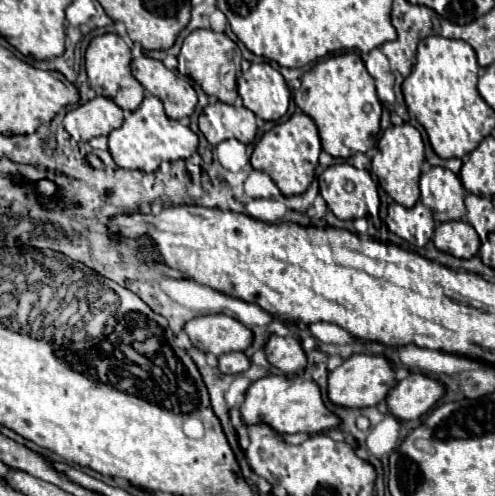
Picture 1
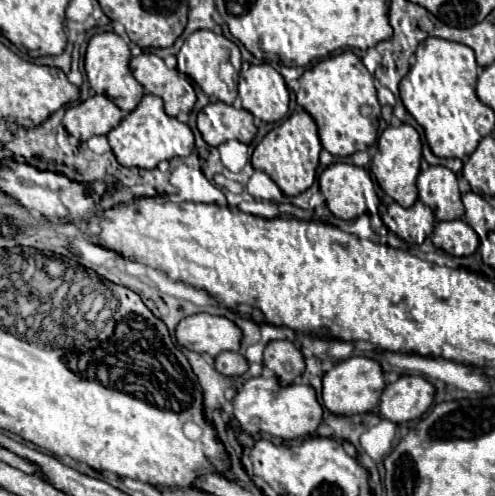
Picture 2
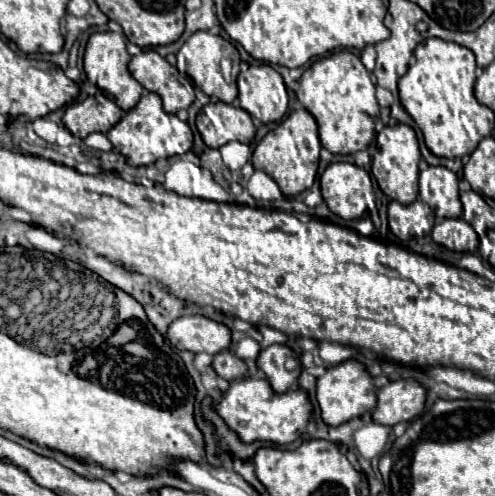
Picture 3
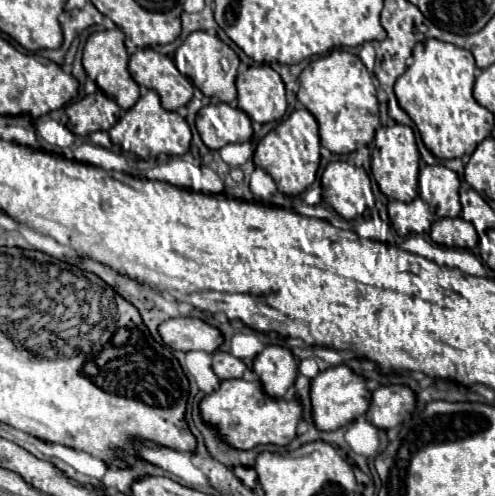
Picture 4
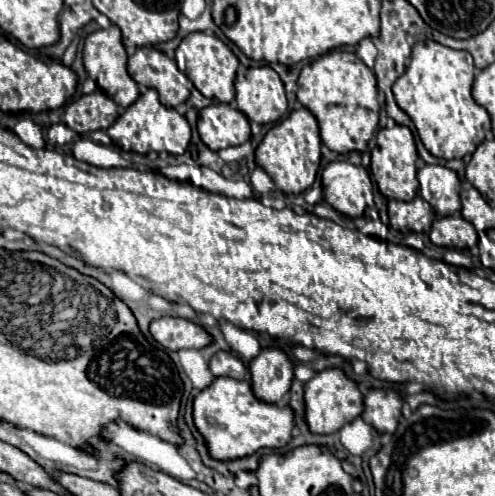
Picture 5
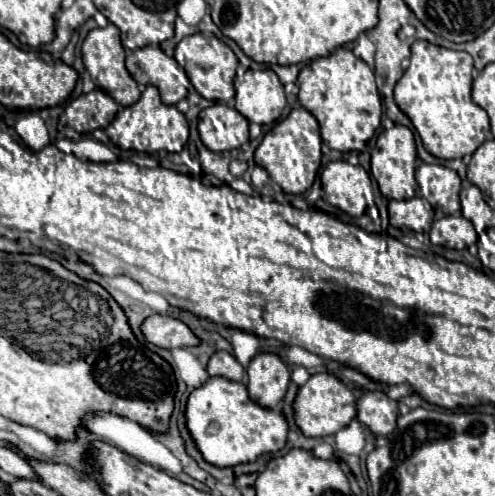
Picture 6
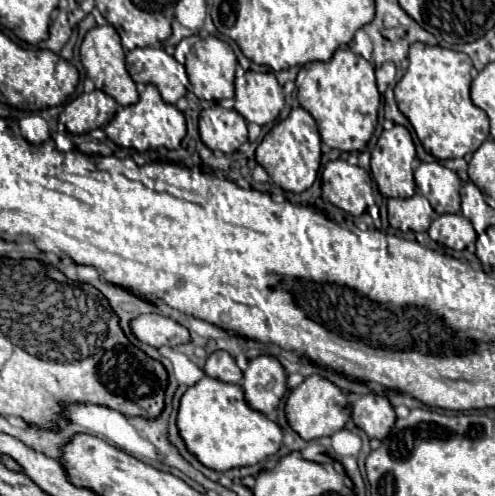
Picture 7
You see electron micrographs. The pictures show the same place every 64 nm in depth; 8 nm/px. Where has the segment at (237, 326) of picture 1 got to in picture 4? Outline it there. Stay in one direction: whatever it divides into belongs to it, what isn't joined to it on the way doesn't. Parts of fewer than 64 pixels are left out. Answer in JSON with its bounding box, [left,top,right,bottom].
[160,318,224,352]

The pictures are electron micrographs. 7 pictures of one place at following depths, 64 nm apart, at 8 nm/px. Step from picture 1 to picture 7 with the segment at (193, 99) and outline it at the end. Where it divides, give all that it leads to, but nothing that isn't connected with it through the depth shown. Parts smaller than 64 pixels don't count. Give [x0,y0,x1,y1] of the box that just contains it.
[126,48,188,104]

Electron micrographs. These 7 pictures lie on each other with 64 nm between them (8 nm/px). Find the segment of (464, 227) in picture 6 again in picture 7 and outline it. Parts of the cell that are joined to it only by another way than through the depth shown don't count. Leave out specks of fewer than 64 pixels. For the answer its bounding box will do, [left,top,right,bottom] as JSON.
[428,214,476,250]

